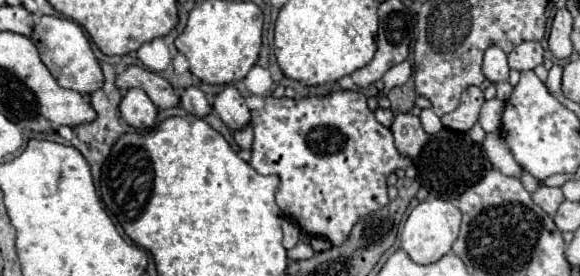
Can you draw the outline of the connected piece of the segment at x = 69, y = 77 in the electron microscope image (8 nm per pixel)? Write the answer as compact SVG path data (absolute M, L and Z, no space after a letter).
M41 16L31 32L31 42L37 46L43 64L49 68L51 76L59 86L75 90L79 94L91 94L103 84L103 72L91 52L89 40L85 38L81 26L67 18L57 16Z

